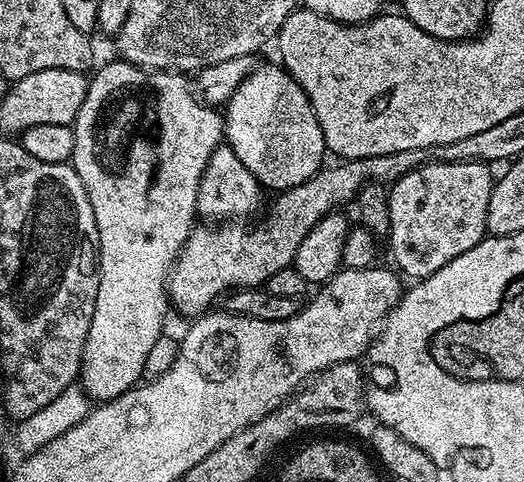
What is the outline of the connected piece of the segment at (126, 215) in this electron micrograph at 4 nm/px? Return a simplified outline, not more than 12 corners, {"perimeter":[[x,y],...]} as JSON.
{"perimeter":[[91,74],[71,166],[98,299],[79,384],[141,384],[225,140],[189,78]]}

